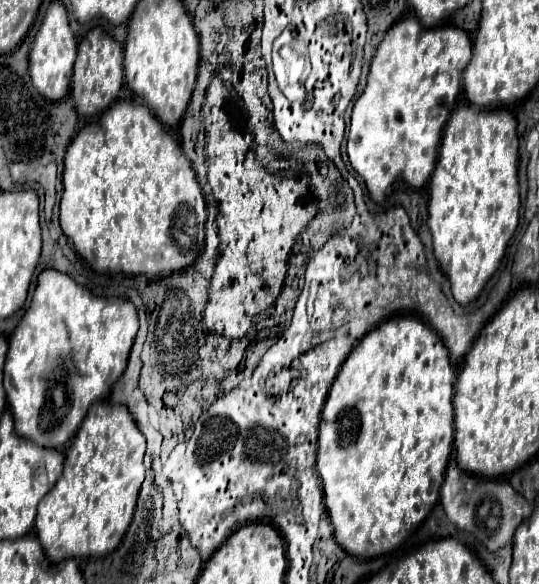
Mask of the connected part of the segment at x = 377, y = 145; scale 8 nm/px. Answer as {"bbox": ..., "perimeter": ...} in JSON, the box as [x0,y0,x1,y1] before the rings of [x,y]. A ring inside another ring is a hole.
{"bbox":[348,17,472,201],"perimeter":[[[406,17],[402,21],[398,21],[398,25],[394,25],[394,29],[390,29],[390,33],[386,33],[382,45],[378,45],[376,49],[376,55],[370,63],[370,73],[368,73],[368,81],[366,81],[366,87],[362,91],[362,95],[356,99],[354,103],[354,109],[352,109],[352,121],[350,121],[350,133],[348,133],[348,159],[354,167],[354,171],[366,181],[366,187],[372,195],[374,201],[384,201],[384,197],[388,195],[388,191],[392,189],[392,185],[396,183],[398,177],[404,179],[406,185],[410,187],[416,187],[420,189],[428,179],[430,179],[430,173],[434,169],[434,163],[436,163],[436,155],[438,155],[438,145],[440,145],[440,137],[442,137],[442,129],[456,105],[456,99],[458,99],[458,93],[460,93],[460,81],[462,81],[462,71],[464,67],[468,65],[470,61],[470,51],[472,51],[472,41],[468,37],[468,33],[460,27],[454,27],[454,25],[446,25],[446,27],[434,27],[434,29],[422,29],[420,23],[414,19],[414,17]]]}

